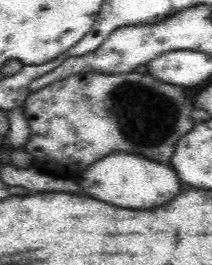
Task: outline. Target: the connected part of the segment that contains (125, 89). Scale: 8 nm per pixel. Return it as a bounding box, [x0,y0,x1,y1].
[23,72,195,179]

